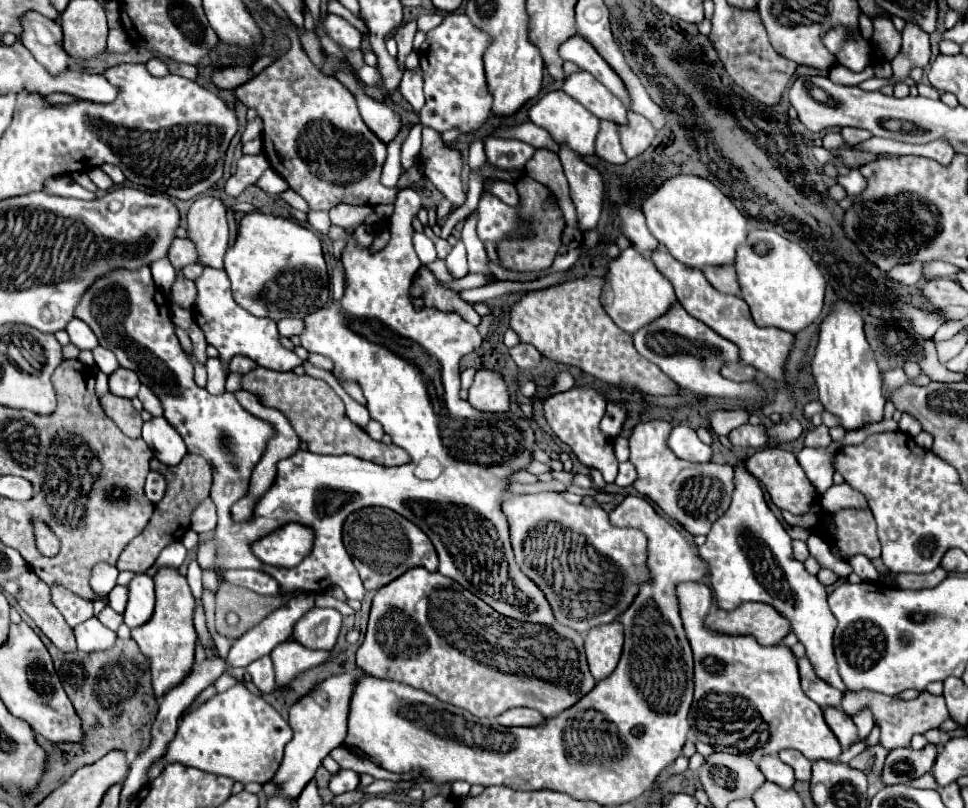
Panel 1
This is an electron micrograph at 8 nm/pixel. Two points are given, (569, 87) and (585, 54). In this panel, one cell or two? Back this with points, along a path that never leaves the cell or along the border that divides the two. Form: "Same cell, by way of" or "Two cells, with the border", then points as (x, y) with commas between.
Two cells, with the border (581, 70), (591, 73), (629, 108)

